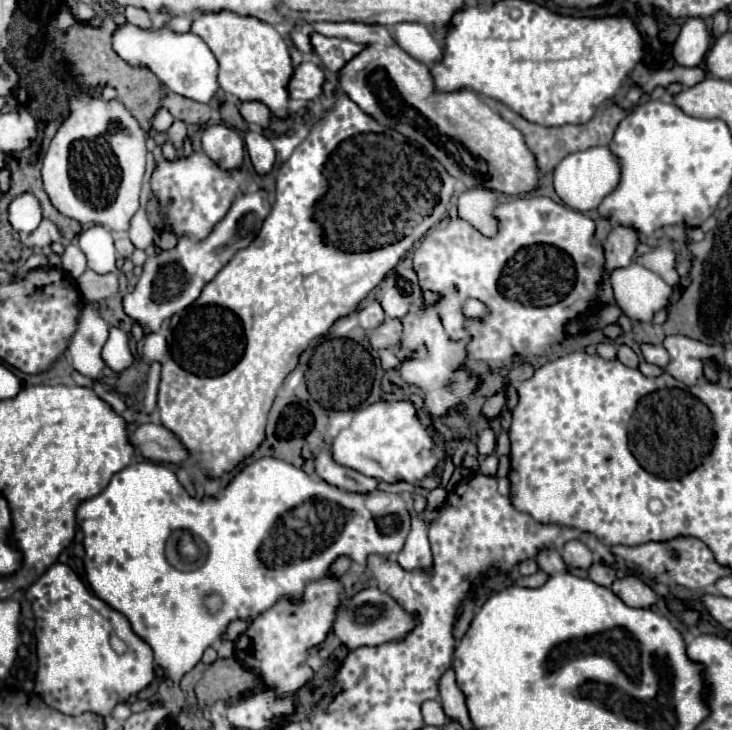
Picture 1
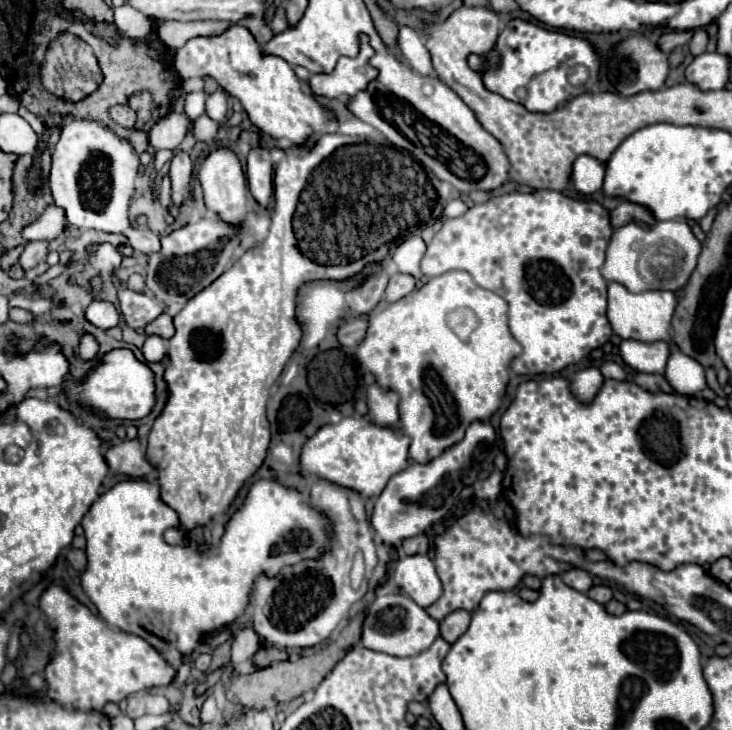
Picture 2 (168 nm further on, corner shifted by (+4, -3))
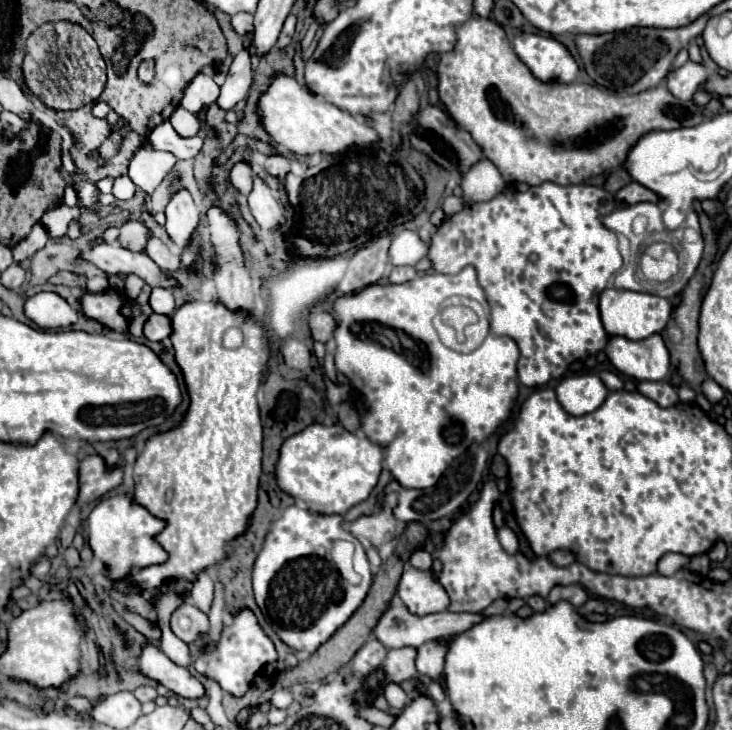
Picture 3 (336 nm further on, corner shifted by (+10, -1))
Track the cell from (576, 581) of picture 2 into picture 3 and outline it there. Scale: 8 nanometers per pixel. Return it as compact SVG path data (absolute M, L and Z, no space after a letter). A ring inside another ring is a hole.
M556 585L550 595L548 595L548 603L556 603L560 599L566 599L570 601L574 607L580 607L586 599L588 599L588 593L584 591L584 587L580 585Z

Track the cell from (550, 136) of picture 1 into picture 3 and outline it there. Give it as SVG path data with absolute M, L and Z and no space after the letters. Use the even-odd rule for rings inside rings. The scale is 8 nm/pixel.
M470 17L466 23L462 23L460 27L456 27L456 43L454 43L454 49L440 55L440 61L436 65L436 73L438 73L438 95L440 95L440 101L444 103L446 111L466 131L470 131L470 135L476 139L476 143L480 143L480 147L484 151L484 157L490 159L496 165L496 169L502 173L504 181L508 181L508 183L522 181L522 183L528 183L528 185L540 185L540 183L550 181L550 183L558 183L558 185L580 185L586 179L590 179L594 175L600 175L604 171L610 171L610 169L618 167L620 163L624 163L626 153L630 151L630 147L636 143L636 139L640 135L644 135L648 131L654 131L654 129L666 129L668 131L668 129L680 129L680 127L694 127L694 125L700 125L706 119L704 117L704 107L696 105L694 101L680 101L664 85L658 85L654 89L646 89L646 91L642 91L638 95L622 95L622 97L608 95L608 93L604 93L598 87L592 87L588 83L572 83L572 85L544 83L542 85L538 79L532 77L532 73L528 71L528 67L512 51L512 45L510 45L504 29L498 23L494 23L492 19L484 19L484 17Z

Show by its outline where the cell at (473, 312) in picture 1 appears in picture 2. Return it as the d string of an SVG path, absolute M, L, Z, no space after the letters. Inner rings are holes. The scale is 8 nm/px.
M450 271L368 317L366 337L356 345L354 359L374 375L378 387L398 393L398 433L412 439L408 449L412 461L424 465L440 457L450 445L462 441L470 423L490 421L498 411L510 365L522 353L508 331L506 313L508 305L502 297L474 285L466 271ZM458 307L470 307L480 319L468 341L458 339L446 325L446 315Z

